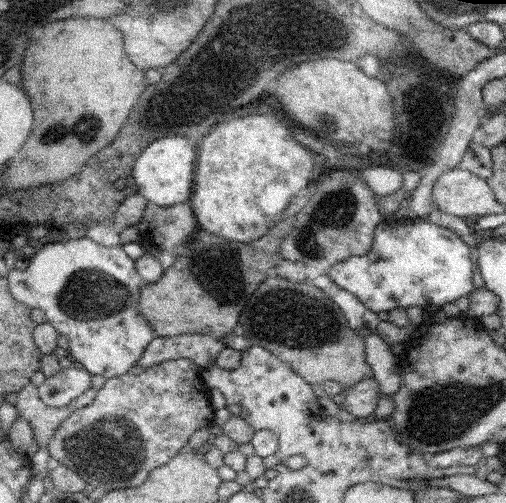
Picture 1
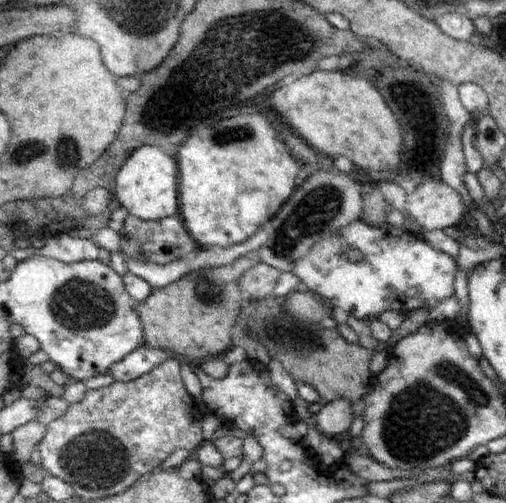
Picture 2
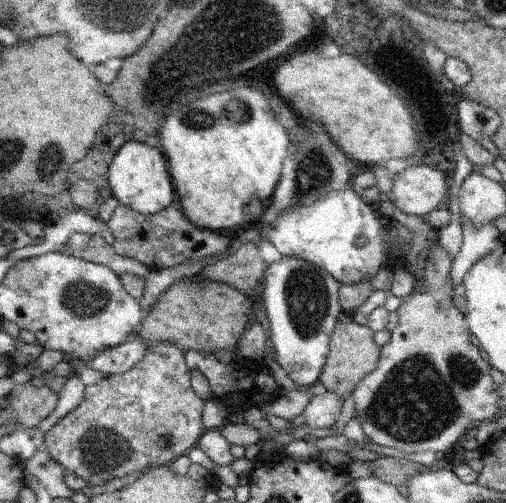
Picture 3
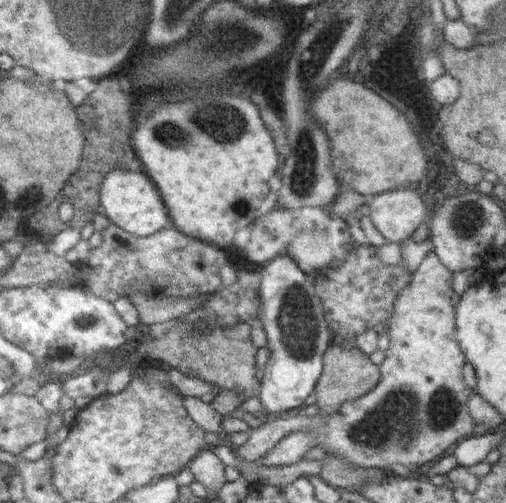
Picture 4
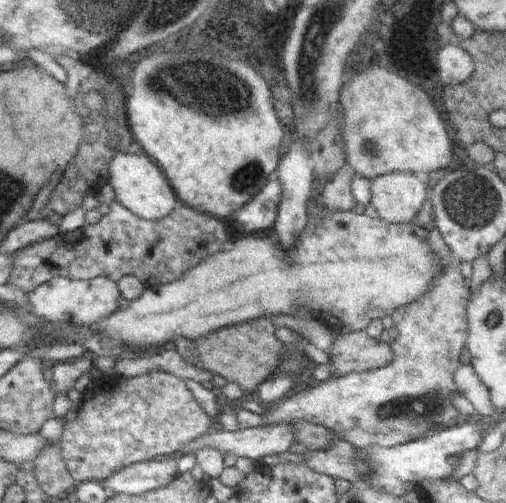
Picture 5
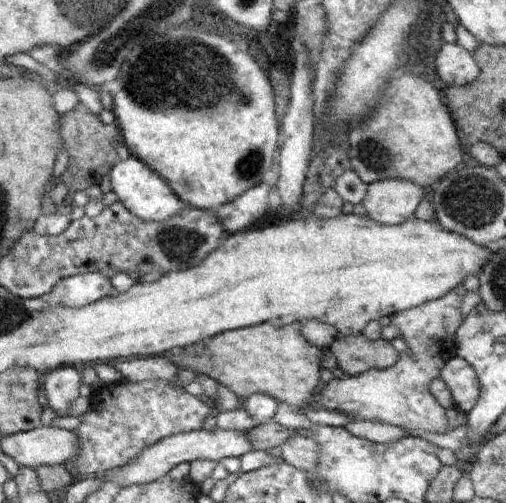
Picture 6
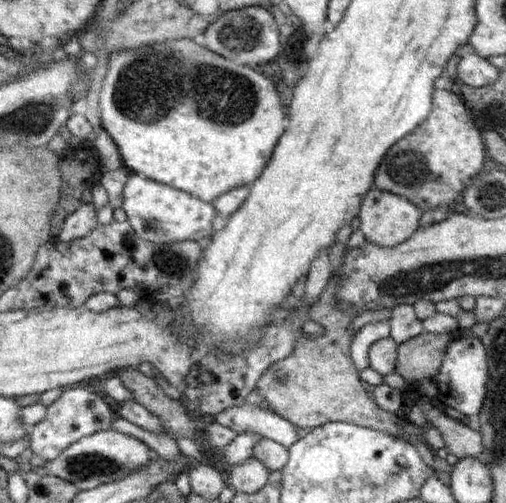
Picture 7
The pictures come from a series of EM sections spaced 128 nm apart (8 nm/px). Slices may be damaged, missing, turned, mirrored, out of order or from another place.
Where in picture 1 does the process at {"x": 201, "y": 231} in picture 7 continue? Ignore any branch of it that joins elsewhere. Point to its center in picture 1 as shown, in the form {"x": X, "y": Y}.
{"x": 164, "y": 174}

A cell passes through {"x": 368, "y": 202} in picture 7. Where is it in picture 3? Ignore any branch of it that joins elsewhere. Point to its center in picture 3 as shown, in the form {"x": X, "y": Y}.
{"x": 418, "y": 189}

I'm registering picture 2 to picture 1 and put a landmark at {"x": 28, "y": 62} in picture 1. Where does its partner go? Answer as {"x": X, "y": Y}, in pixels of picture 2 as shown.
{"x": 12, "y": 71}

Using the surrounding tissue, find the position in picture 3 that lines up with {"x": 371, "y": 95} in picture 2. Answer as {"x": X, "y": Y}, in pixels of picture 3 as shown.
{"x": 360, "y": 76}

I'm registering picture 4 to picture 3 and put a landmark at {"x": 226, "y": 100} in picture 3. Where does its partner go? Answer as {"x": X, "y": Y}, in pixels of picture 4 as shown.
{"x": 217, "y": 121}

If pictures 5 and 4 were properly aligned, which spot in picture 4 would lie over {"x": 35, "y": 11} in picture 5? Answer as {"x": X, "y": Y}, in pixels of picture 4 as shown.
{"x": 26, "y": 32}

